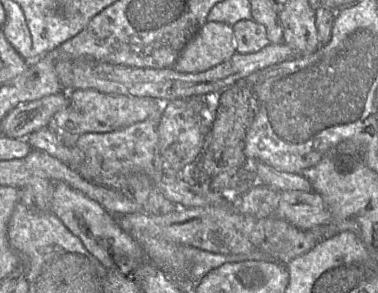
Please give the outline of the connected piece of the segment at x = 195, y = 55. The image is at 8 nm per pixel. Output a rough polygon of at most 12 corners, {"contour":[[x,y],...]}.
{"contour":[[207,21],[179,54],[182,73],[236,53],[232,26]]}

